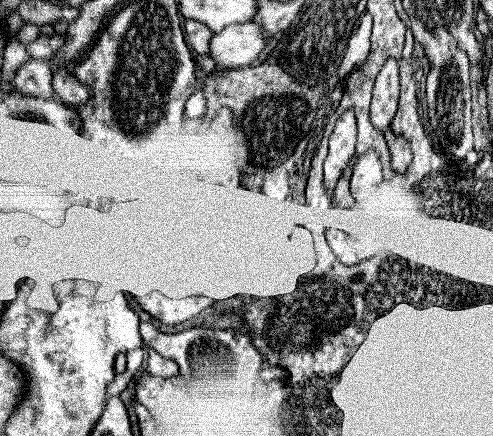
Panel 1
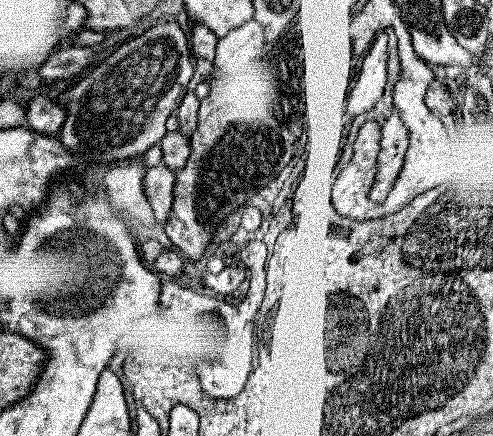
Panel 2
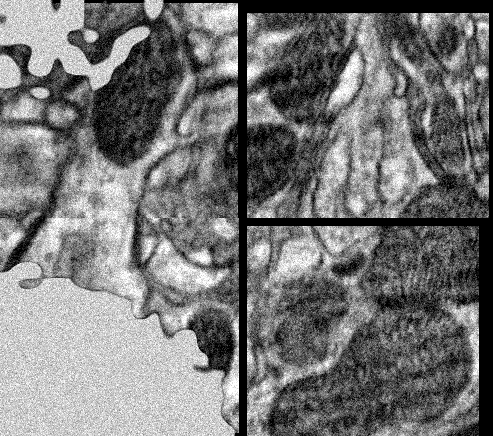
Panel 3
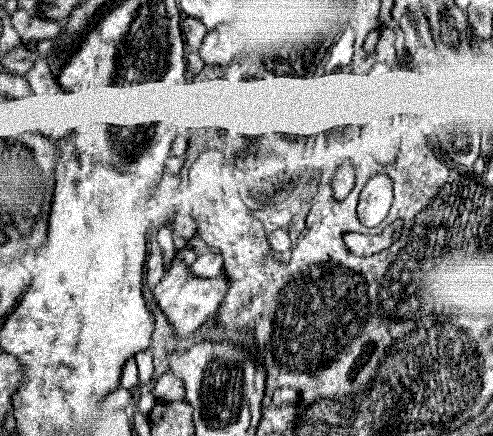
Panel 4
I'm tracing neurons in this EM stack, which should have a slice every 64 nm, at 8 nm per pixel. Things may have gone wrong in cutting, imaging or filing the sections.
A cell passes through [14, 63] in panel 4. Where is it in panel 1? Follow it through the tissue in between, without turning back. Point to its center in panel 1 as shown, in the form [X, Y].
[45, 48]

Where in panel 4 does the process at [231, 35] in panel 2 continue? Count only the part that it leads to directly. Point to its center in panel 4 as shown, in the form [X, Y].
[222, 47]

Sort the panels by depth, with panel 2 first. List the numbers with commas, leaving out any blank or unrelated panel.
2, 3, 1, 4

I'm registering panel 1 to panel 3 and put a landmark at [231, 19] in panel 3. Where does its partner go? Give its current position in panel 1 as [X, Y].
[239, 7]

